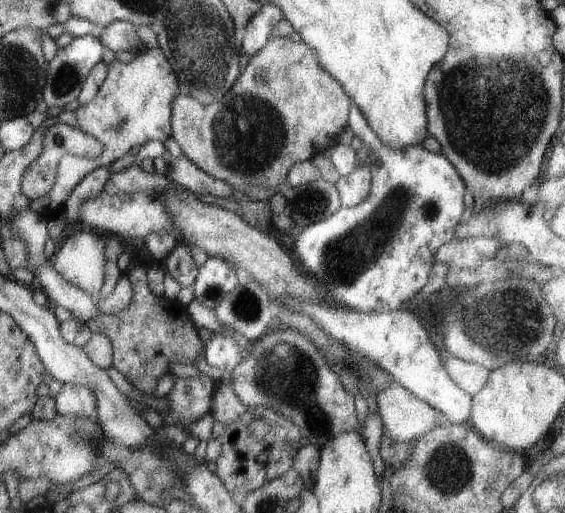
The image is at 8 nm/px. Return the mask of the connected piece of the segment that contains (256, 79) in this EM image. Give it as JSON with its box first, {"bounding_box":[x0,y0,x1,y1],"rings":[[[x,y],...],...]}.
{"bounding_box":[170,35,350,191],"rings":[[[290,35],[284,37],[270,36],[268,42],[264,42],[264,46],[249,57],[248,64],[246,64],[244,70],[242,70],[235,82],[230,86],[230,90],[228,90],[224,96],[220,96],[220,98],[216,98],[214,102],[206,105],[187,97],[185,93],[179,91],[170,106],[170,135],[180,147],[182,155],[186,156],[188,160],[192,160],[202,172],[210,174],[212,178],[226,182],[226,184],[238,191],[244,188],[244,186],[254,186],[254,184],[256,186],[263,186],[264,188],[277,187],[281,189],[284,176],[286,176],[286,172],[290,170],[290,166],[311,159],[317,152],[324,152],[332,143],[336,142],[338,133],[347,125],[348,106],[350,106],[350,100],[348,96],[343,93],[342,86],[340,86],[330,74],[326,74],[324,70],[320,69],[316,54],[312,52],[312,48],[310,48],[306,42],[302,40],[294,42],[290,38]]]}

